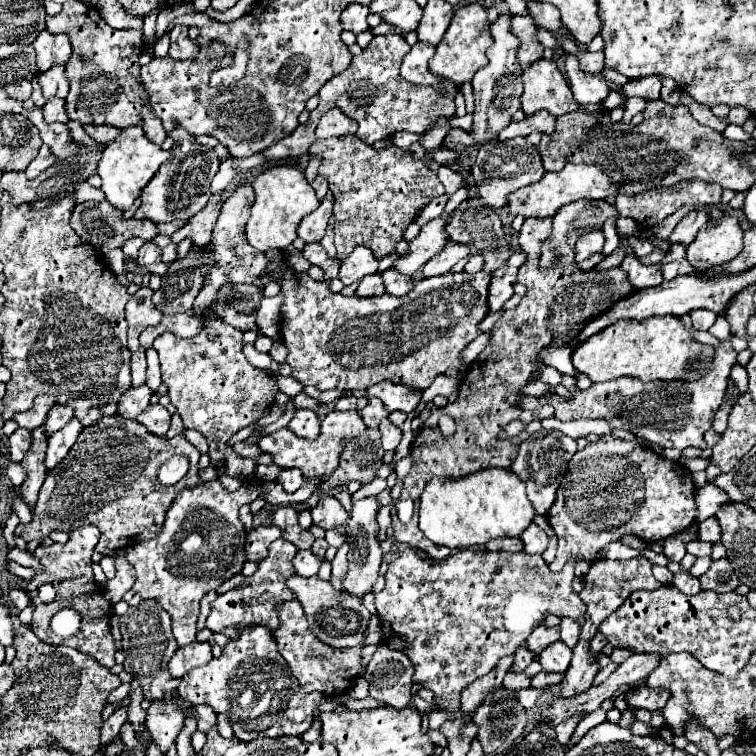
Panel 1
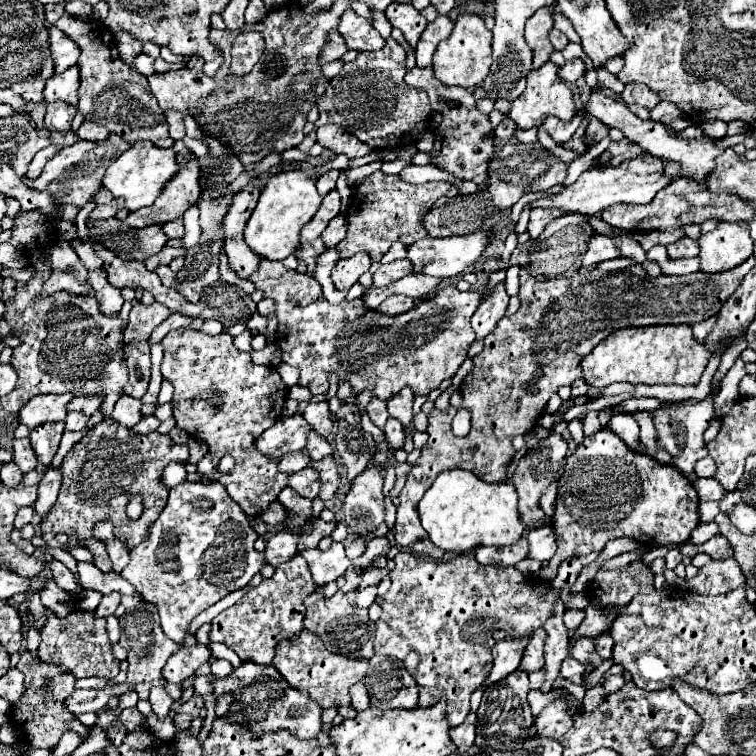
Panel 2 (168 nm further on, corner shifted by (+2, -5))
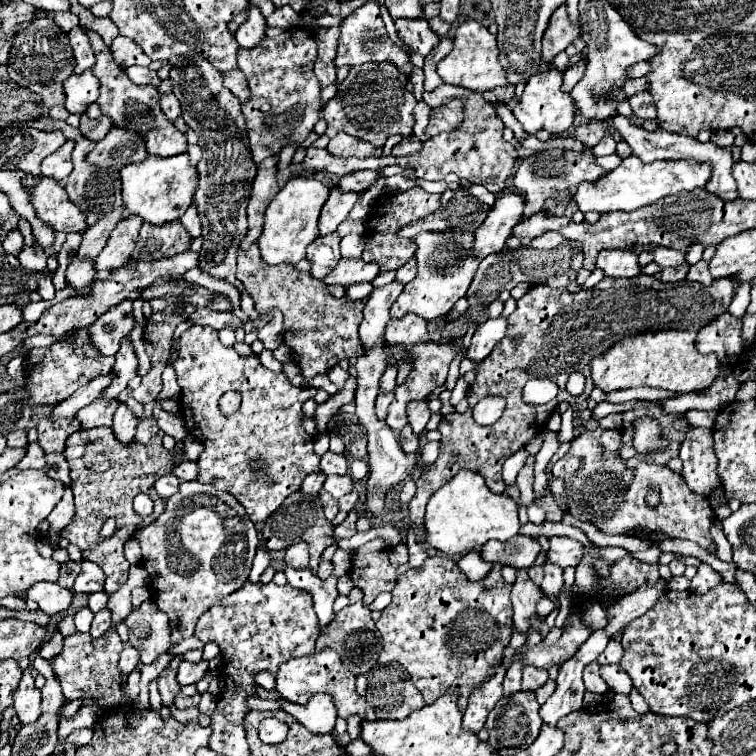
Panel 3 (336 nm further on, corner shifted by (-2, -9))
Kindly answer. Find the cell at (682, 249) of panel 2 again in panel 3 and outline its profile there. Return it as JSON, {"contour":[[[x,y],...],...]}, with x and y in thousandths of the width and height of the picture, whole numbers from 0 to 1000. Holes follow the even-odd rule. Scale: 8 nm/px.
{"contour":[[[901,351],[901,353],[888,353],[888,356],[877,356],[874,361],[874,372],[877,374],[890,374],[890,372],[903,372],[909,366],[911,351]]]}

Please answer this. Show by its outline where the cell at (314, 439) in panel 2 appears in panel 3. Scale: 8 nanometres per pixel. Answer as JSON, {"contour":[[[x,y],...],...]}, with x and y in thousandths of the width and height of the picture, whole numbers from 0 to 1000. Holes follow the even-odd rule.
{"contour":[[[433,597],[425,604],[425,623],[430,628],[459,628],[462,626],[462,607],[456,602],[446,602]]]}

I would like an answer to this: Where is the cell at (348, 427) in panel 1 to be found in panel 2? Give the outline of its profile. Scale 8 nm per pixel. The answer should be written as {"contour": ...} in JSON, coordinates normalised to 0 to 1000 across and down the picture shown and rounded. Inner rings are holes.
{"contour":[[[433,602],[430,607],[422,607],[422,610],[411,610],[409,618],[414,618],[422,626],[422,639],[425,639],[422,657],[427,663],[438,660],[448,644],[448,626],[446,626],[446,612],[440,602]]]}

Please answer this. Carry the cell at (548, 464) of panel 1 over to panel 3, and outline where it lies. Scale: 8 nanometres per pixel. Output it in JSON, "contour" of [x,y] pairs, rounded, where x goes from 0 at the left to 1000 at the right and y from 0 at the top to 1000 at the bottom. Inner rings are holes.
{"contour":[[[700,604],[692,615],[692,620],[687,623],[687,631],[684,631],[684,644],[689,649],[692,668],[705,663],[705,615],[708,615],[708,607]]]}

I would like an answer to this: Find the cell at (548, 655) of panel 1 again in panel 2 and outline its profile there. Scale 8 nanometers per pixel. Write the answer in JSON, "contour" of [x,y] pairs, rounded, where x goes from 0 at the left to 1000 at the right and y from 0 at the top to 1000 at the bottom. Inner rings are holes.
{"contour":[[[750,869],[742,880],[742,893],[758,903],[769,903],[769,893],[771,893],[771,880],[763,874],[763,872],[755,872]]]}

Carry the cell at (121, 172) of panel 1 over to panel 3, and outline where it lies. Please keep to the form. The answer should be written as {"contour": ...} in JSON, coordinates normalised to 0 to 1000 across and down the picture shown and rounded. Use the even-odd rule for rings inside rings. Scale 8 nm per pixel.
{"contour":[[[247,202],[229,208],[200,205],[189,216],[173,216],[163,221],[160,242],[163,242],[163,269],[173,282],[184,284],[189,292],[197,292],[202,298],[218,298],[234,292],[258,266],[263,226],[250,216]]]}

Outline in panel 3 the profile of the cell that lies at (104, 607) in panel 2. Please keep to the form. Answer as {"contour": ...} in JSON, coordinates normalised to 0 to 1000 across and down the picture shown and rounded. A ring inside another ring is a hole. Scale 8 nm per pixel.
{"contour":[[[136,806],[126,813],[123,819],[123,827],[120,827],[120,840],[123,843],[134,843],[139,840],[139,835],[147,829],[147,808],[144,806]]]}

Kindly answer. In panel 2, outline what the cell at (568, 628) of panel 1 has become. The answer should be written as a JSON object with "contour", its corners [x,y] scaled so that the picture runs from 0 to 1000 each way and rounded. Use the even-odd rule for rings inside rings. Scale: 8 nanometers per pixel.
{"contour":[[[763,843],[755,856],[753,856],[753,866],[769,877],[782,877],[784,882],[792,882],[795,880],[795,869],[790,866],[787,861],[787,853],[782,851],[779,843]]]}

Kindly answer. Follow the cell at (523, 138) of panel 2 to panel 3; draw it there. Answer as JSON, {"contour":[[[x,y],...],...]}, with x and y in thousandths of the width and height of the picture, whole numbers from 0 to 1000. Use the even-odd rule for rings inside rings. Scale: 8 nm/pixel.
{"contour":[[[663,136],[655,142],[657,151],[664,157],[667,165],[673,171],[677,171],[680,175],[681,183],[684,185],[692,184],[692,181],[697,181],[697,176],[694,176],[690,171],[690,165],[683,159],[677,147],[671,143],[671,138]]]}

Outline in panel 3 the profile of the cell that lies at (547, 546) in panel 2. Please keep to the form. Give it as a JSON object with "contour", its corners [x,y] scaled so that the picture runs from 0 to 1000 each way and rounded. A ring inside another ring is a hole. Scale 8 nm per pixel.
{"contour":[[[729,710],[724,739],[737,745],[739,750],[763,750],[771,739],[771,718],[753,713],[753,710]]]}

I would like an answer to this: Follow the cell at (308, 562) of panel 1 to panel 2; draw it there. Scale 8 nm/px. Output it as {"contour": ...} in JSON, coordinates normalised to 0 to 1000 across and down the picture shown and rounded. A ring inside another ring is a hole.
{"contour":[[[440,718],[435,729],[422,729],[422,726],[401,726],[398,734],[403,737],[411,763],[419,774],[430,774],[435,769],[443,769],[448,761],[454,761],[464,742],[456,734],[454,718]]]}

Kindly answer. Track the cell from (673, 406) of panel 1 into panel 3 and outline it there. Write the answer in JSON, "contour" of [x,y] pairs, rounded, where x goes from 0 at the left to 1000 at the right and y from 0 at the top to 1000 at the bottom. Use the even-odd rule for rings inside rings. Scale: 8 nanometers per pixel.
{"contour":[[[919,565],[909,573],[909,581],[901,586],[898,604],[903,610],[903,634],[909,644],[930,657],[938,657],[943,649],[948,649],[951,631],[948,631],[948,602],[943,597],[943,570],[933,565]]]}

